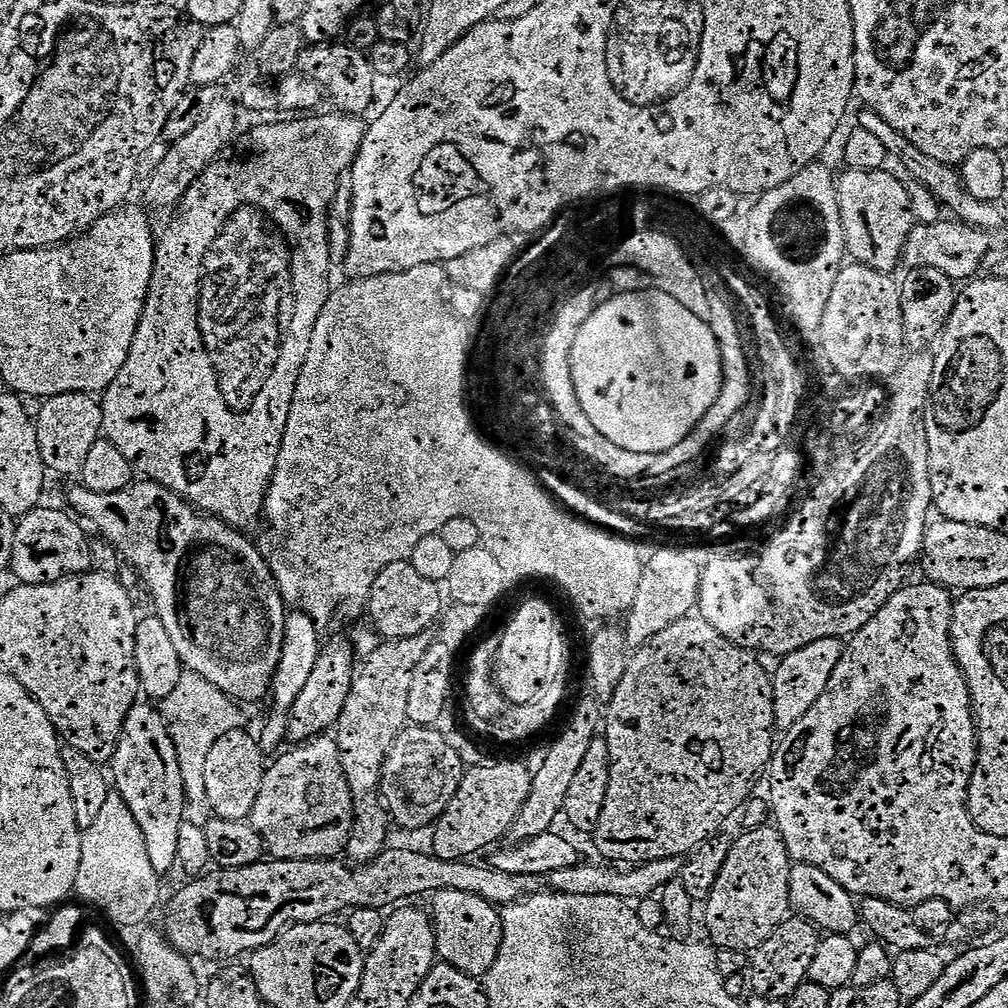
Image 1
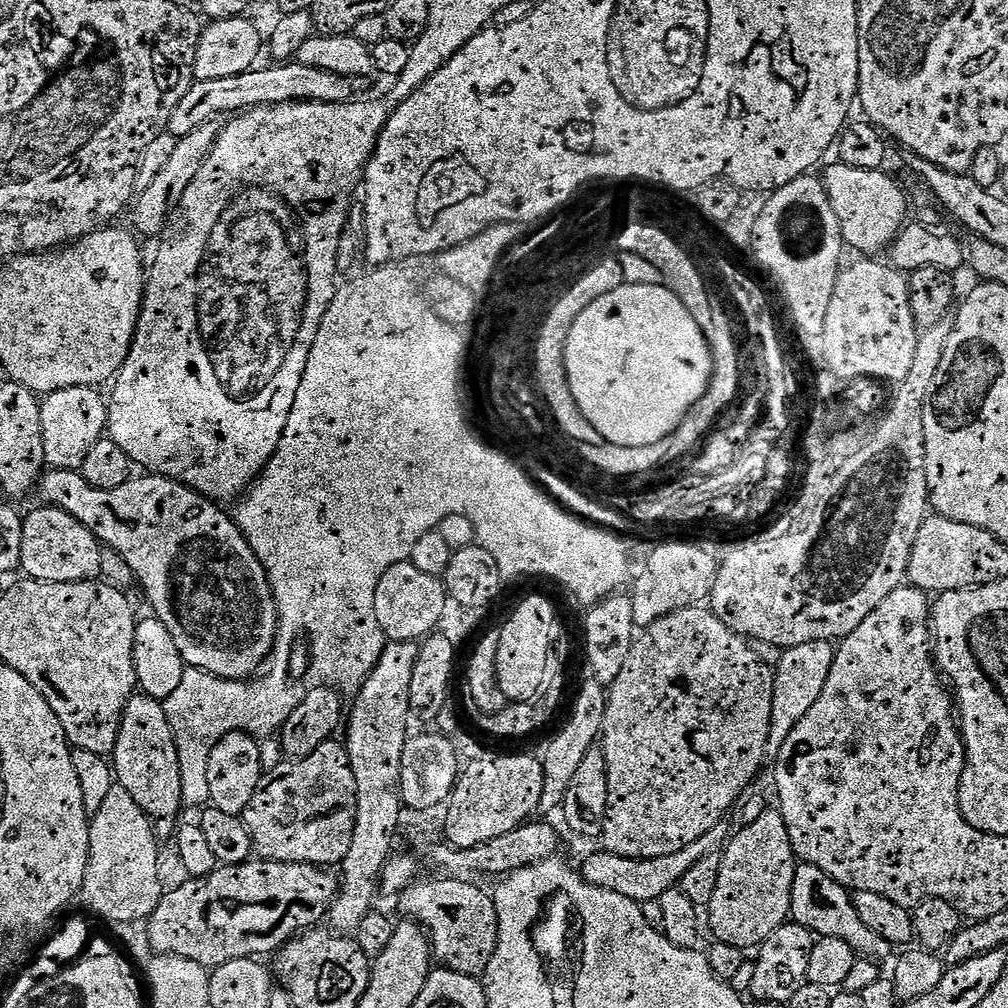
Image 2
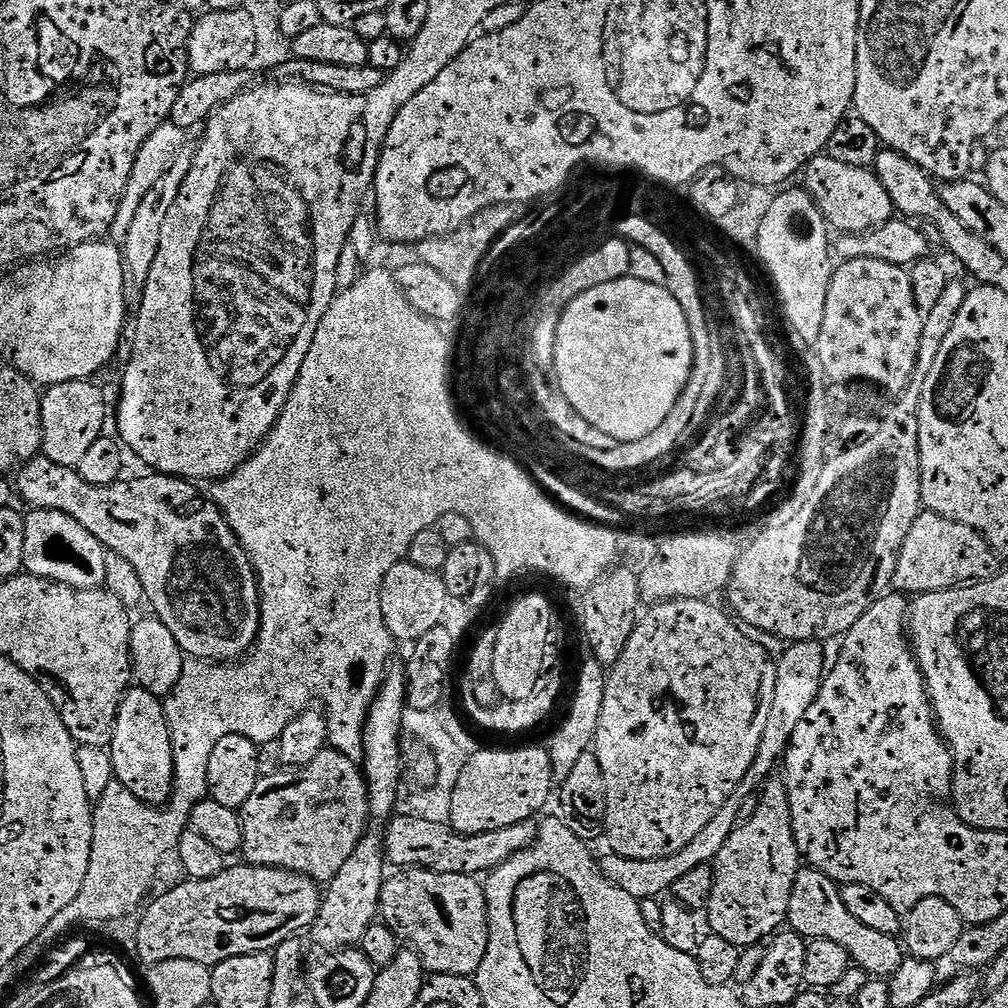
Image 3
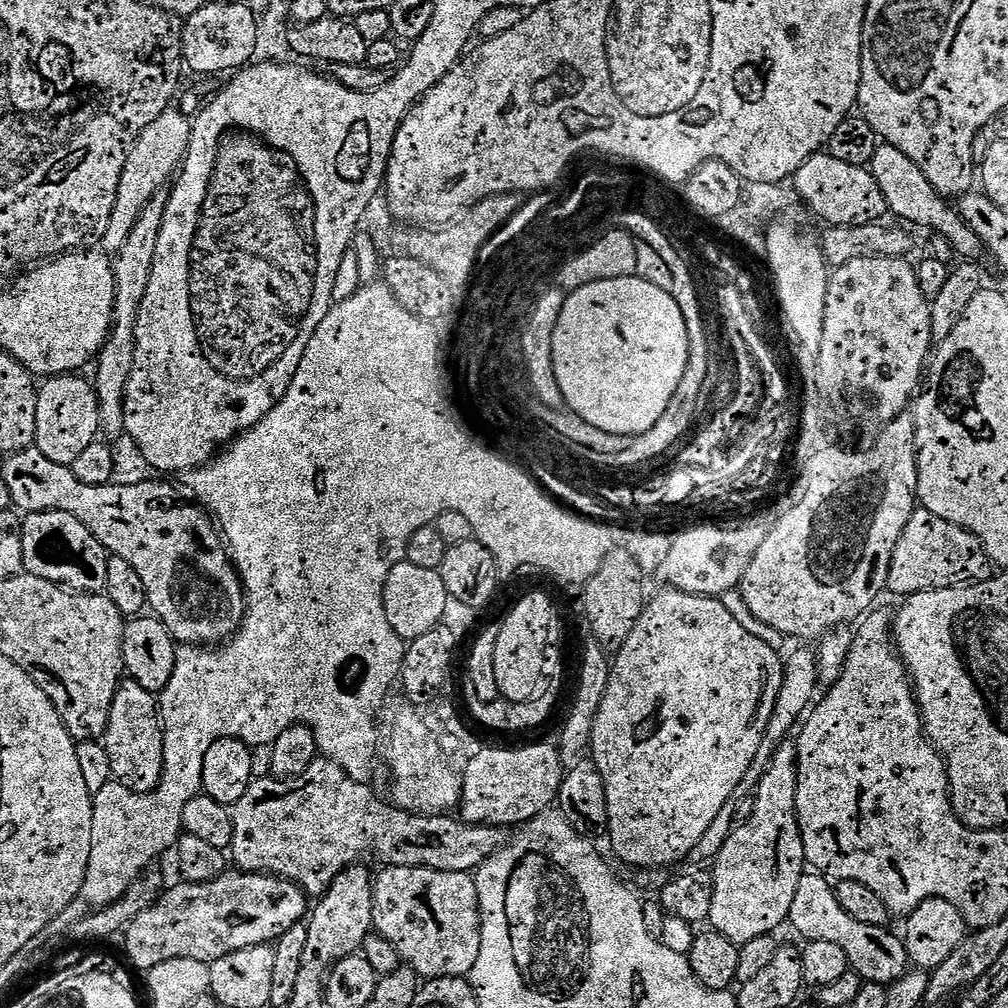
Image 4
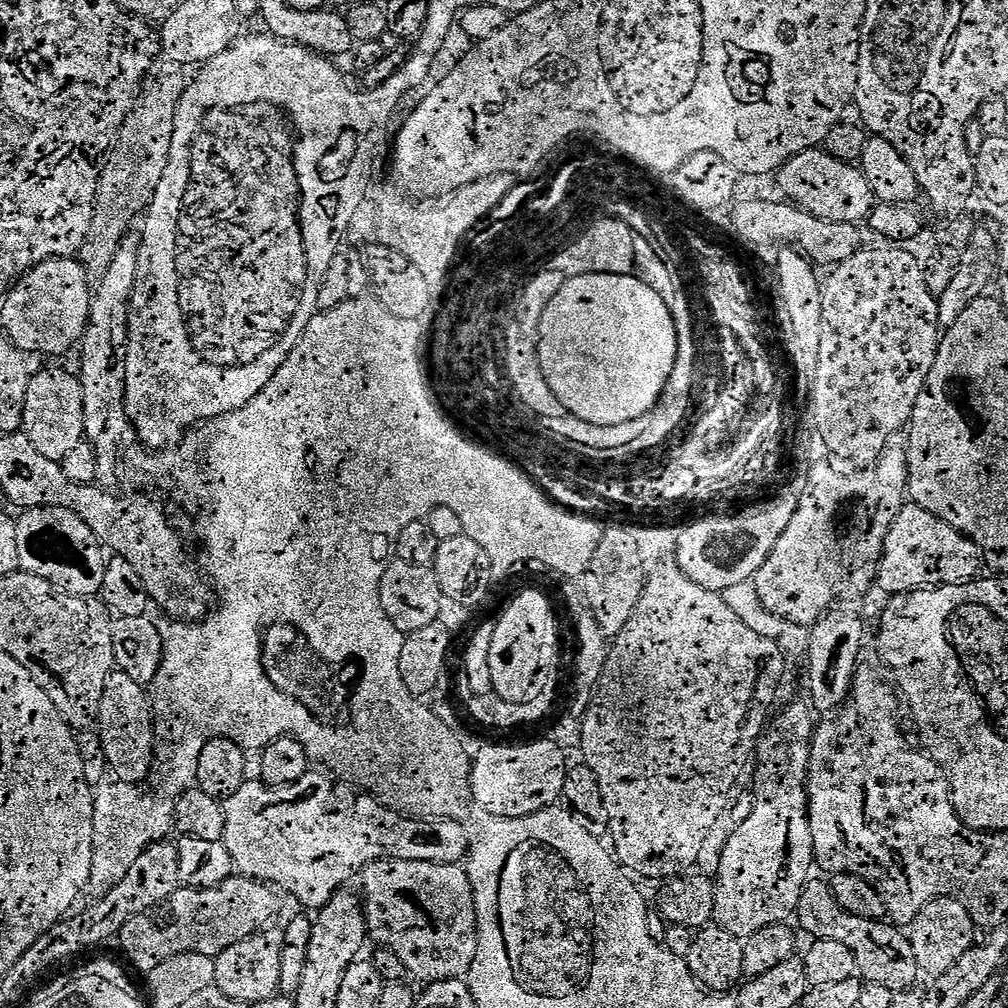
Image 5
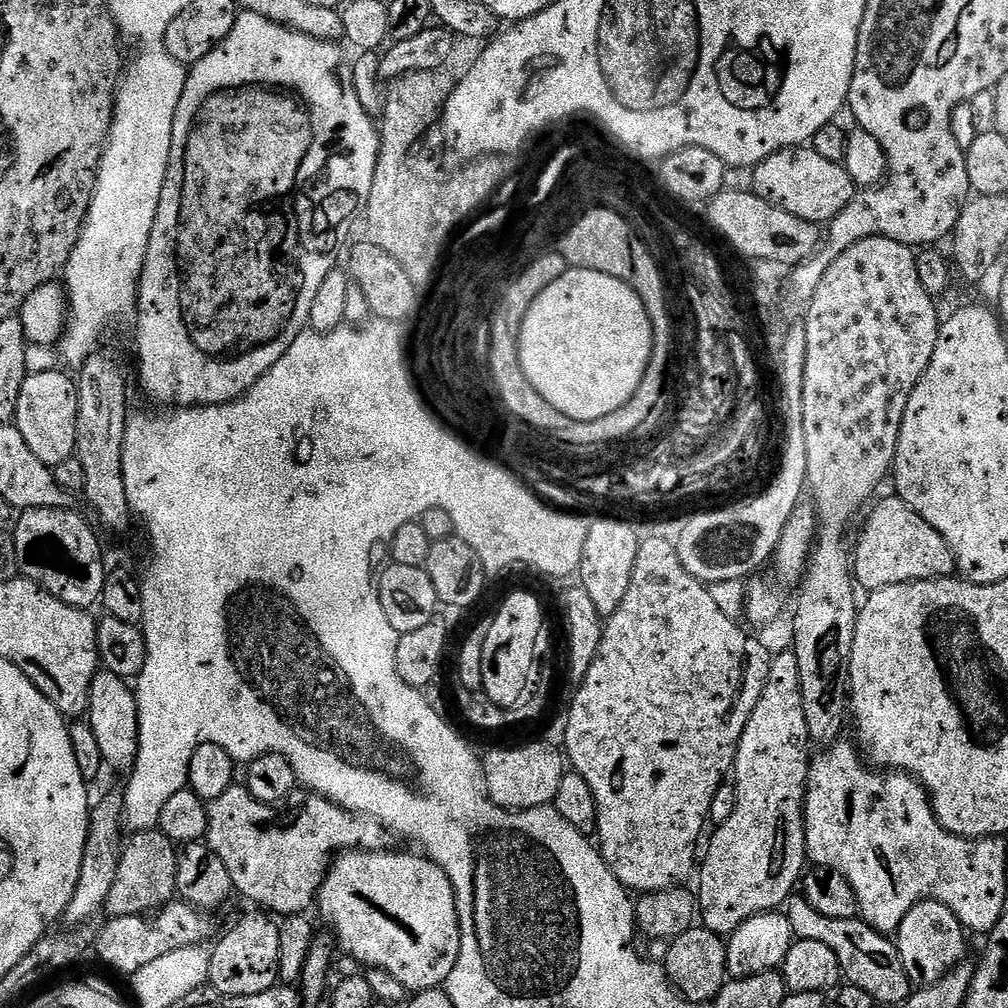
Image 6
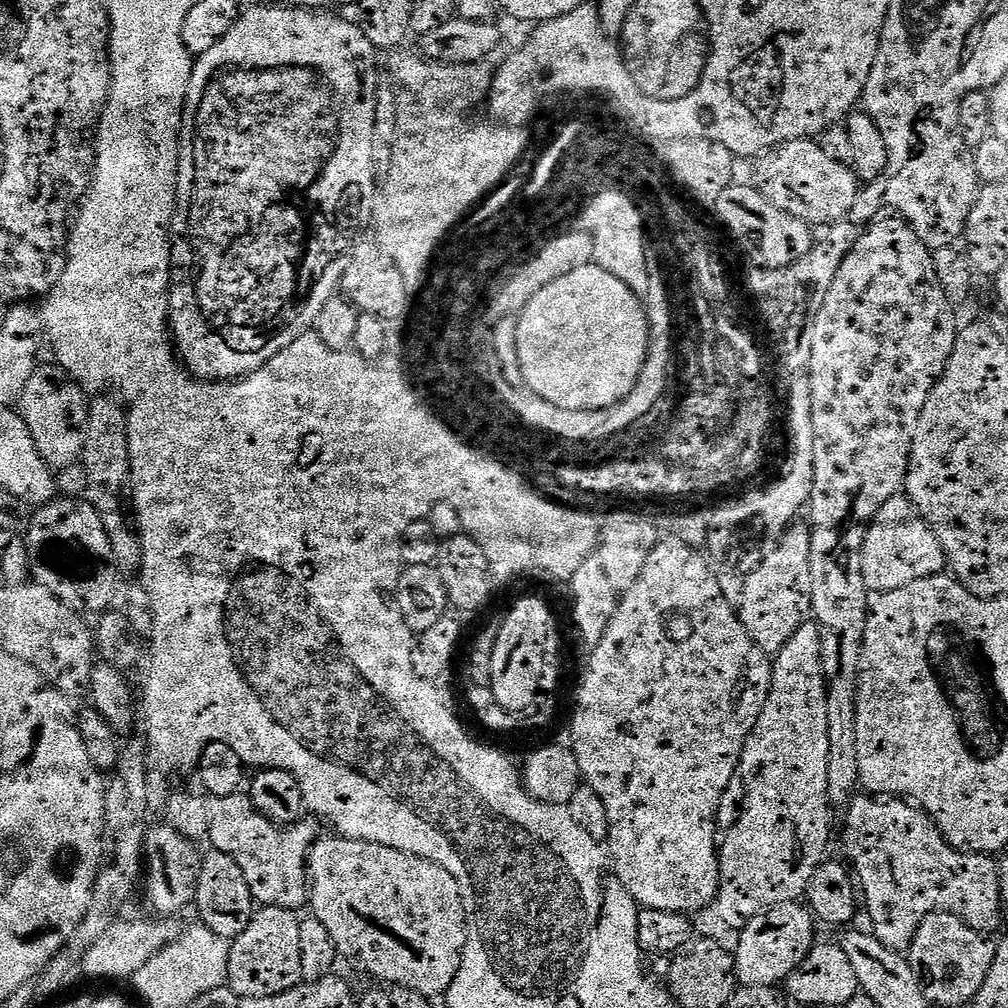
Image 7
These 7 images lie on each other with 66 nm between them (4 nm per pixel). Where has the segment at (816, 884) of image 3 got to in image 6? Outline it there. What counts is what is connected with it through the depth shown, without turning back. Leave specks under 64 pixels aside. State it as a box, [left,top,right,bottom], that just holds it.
[786,894,914,1005]

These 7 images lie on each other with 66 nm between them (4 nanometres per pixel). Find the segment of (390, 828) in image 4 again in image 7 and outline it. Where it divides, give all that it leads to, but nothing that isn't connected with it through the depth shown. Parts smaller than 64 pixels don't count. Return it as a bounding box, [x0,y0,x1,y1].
[207,795,322,910]

